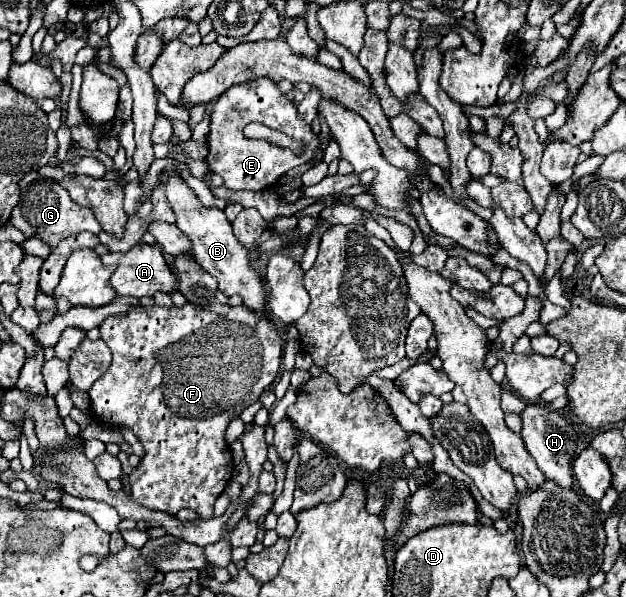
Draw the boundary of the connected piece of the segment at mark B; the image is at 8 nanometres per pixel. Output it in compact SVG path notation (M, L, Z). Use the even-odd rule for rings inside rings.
M167 165L159 179L165 185L169 205L173 209L173 213L175 213L175 225L193 241L193 255L195 255L197 263L217 279L219 289L225 295L229 295L229 297L231 295L241 295L243 305L247 305L253 311L261 311L265 307L263 281L249 267L249 253L235 239L235 235L231 231L231 223L227 221L225 213L221 209L217 209L217 207L205 207L197 199L195 191L185 183L185 179L181 177L181 171L175 165Z

